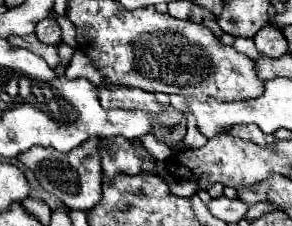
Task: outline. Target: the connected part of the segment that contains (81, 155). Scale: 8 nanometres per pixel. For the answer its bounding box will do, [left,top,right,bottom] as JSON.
[16,137,106,210]

